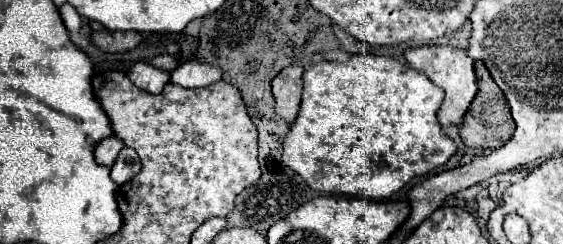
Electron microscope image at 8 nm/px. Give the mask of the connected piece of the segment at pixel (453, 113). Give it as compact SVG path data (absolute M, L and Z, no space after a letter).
M423 46L415 50L407 50L405 58L411 68L423 72L435 86L445 90L445 100L439 110L439 122L443 130L449 128L459 128L463 124L463 116L467 114L475 94L477 94L477 78L475 78L475 68L473 68L473 58L467 56L467 52L451 46Z

